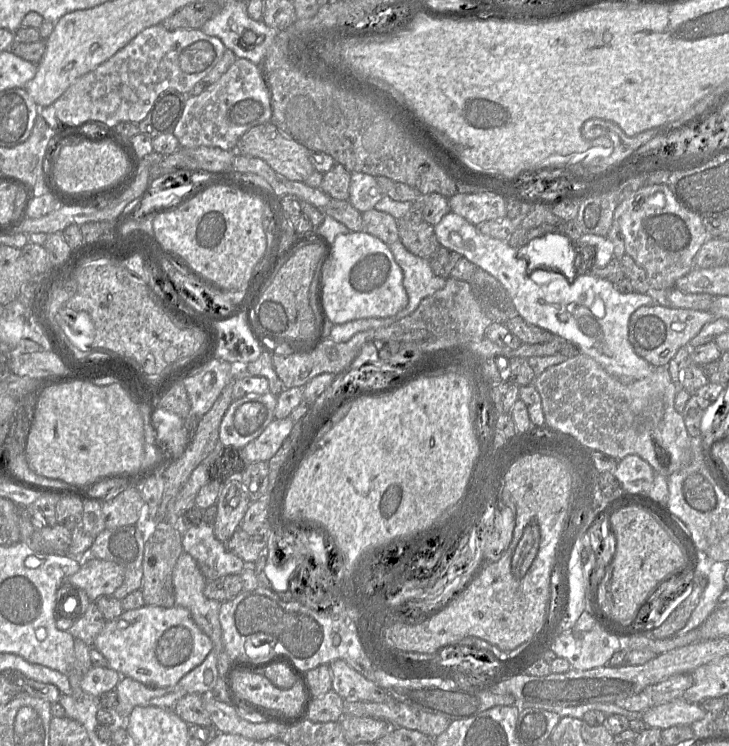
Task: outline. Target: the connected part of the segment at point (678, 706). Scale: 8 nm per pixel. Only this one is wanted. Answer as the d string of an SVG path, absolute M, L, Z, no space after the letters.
M676 699L648 709L640 715L647 727L656 727L661 730L676 725L687 725L703 719L707 712L699 704L686 700Z

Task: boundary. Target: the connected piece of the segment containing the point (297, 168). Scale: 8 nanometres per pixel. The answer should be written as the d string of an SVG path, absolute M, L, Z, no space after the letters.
M272 123L257 125L241 136L236 144L236 152L255 157L267 163L275 172L290 181L305 182L315 171L310 161L310 151L303 145L284 136Z

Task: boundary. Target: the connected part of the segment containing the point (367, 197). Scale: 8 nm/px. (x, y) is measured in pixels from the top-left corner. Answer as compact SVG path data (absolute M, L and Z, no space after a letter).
M358 172L350 173L350 204L360 213L374 208L383 198L383 192L377 184L375 177Z

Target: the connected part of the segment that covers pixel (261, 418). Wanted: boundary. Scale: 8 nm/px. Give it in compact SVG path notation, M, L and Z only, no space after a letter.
M269 391L233 400L220 424L219 443L242 449L275 419L276 405L277 396Z

